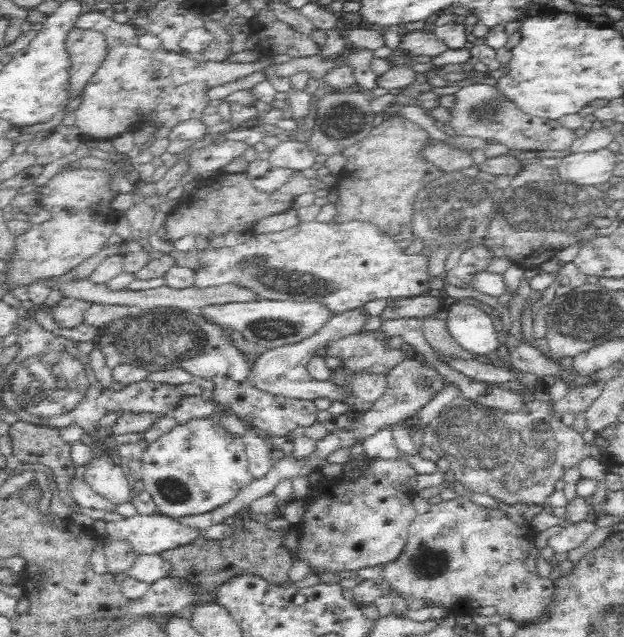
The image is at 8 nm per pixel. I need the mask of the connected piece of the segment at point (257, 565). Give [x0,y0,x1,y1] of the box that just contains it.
[161,516,295,596]

